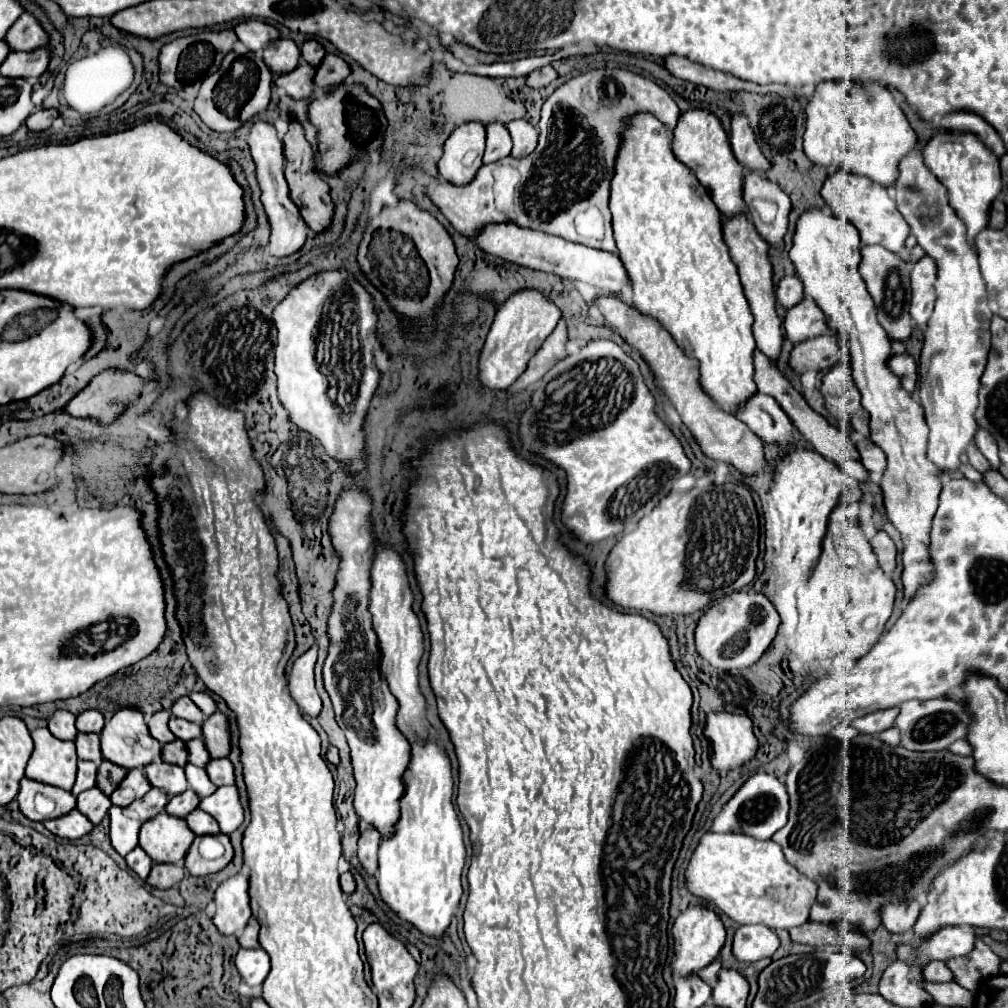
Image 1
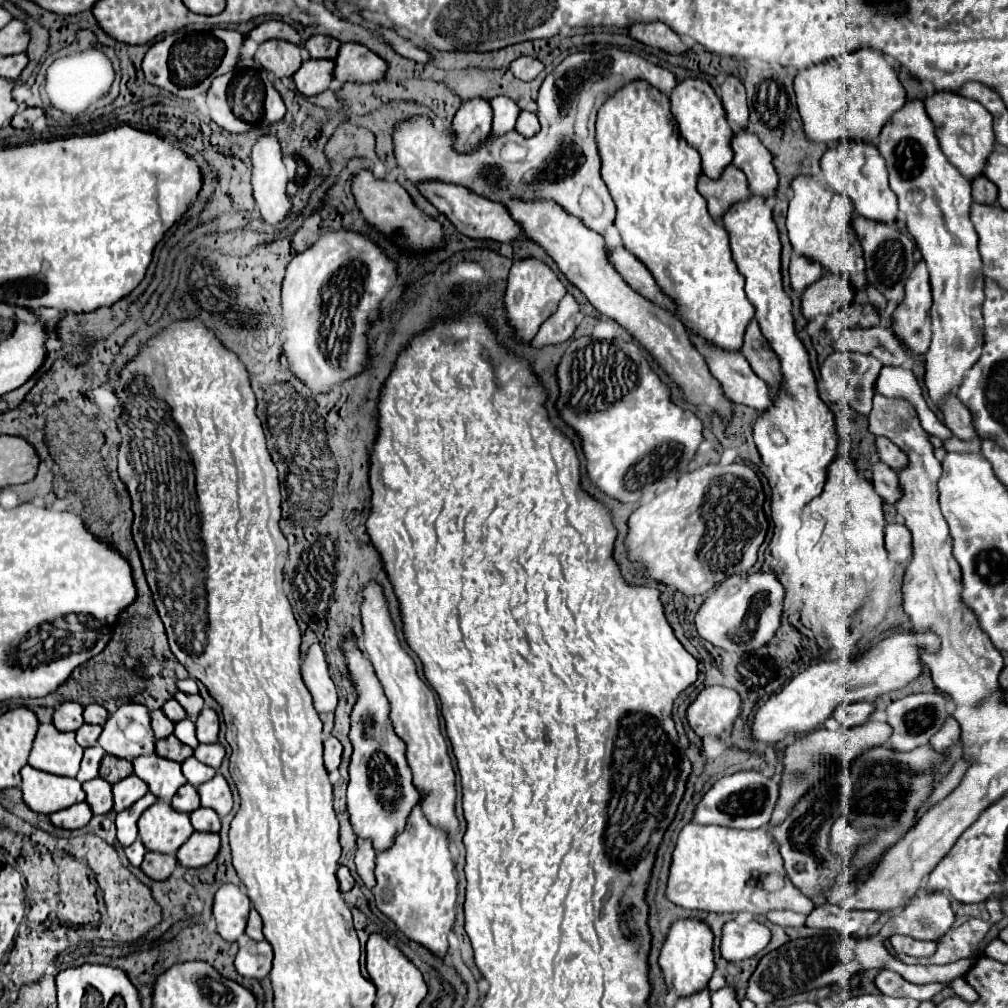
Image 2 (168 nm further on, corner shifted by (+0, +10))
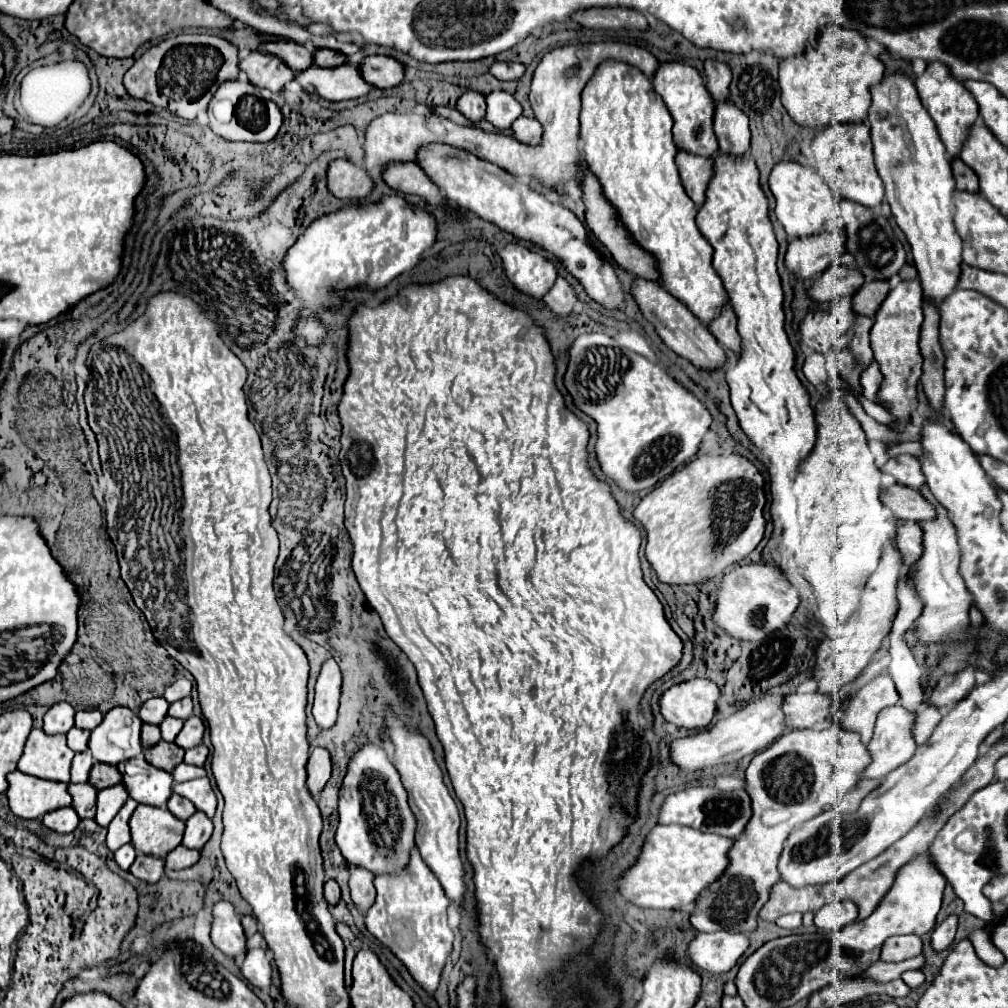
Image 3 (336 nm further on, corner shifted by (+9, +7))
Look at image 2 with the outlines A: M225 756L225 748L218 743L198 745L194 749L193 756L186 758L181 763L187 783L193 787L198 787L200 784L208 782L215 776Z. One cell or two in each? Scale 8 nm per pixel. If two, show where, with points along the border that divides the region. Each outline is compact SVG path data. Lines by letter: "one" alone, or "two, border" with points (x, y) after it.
A: two, border (193, 754), (200, 761), (217, 770)

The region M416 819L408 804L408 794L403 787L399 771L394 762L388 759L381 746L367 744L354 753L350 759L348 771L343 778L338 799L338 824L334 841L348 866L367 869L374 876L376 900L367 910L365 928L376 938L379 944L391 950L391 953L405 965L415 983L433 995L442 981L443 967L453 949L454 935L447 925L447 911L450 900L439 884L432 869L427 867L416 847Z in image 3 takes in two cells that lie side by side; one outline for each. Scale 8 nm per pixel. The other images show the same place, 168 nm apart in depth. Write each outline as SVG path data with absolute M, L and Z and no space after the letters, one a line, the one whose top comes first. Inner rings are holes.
M367 744L354 753L348 771L343 778L338 799L338 824L334 841L348 866L367 869L373 876L403 872L410 862L411 850L415 848L416 819L408 804L408 794L403 787L399 771L388 759L381 746Z
M416 846L411 850L407 869L404 869L403 872L374 876L374 887L376 887L376 900L364 914L365 928L372 938L375 937L379 944L390 949L391 953L405 965L419 987L434 996L439 982L442 981L443 967L453 949L454 940L453 931L447 925L447 908L450 900L445 896L445 890L439 884L432 869L423 862Z

